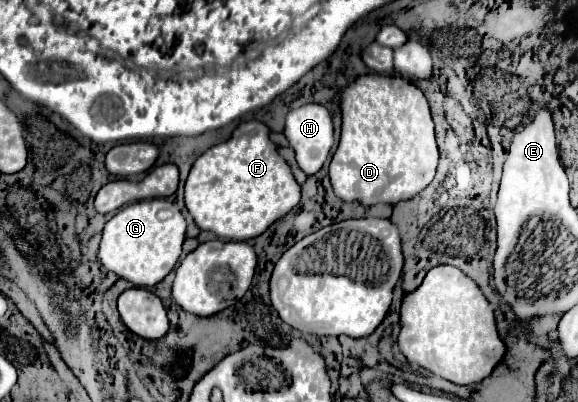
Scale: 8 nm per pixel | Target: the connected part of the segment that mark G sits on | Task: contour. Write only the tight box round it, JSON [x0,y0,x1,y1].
[98,198,186,286]

